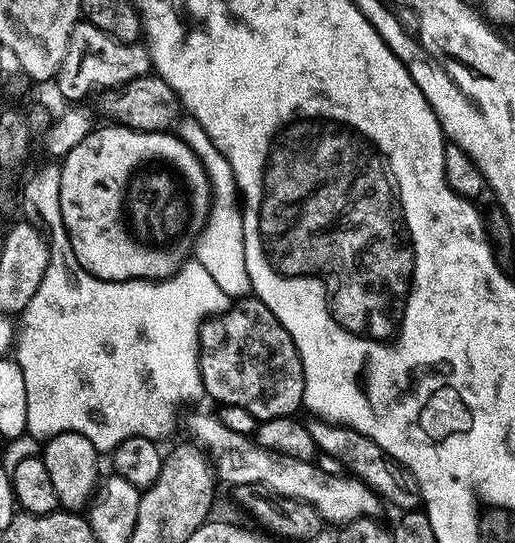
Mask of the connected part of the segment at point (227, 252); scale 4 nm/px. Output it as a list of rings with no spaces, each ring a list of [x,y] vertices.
[[[184,115],[177,124],[177,135],[183,139],[185,146],[197,154],[203,169],[207,171],[207,178],[211,183],[211,209],[207,211],[207,220],[199,232],[199,239],[195,241],[193,249],[194,259],[209,270],[213,282],[225,290],[225,294],[232,298],[243,298],[251,292],[249,274],[245,270],[245,234],[243,233],[243,210],[239,187],[233,178],[233,166],[225,162],[225,154],[213,146],[213,138],[201,130],[201,122],[192,116]]]

